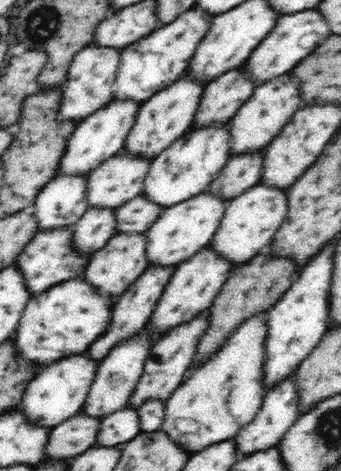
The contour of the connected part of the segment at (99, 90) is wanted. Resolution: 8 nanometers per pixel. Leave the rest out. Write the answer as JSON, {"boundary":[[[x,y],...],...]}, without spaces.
{"boundary":[[[90,44],[74,56],[69,65],[67,79],[61,86],[63,96],[61,96],[61,106],[57,114],[59,125],[65,125],[70,121],[79,124],[87,119],[87,116],[94,114],[95,111],[99,111],[114,100],[114,84],[117,80],[117,69],[122,50],[123,48],[107,48]]]}

